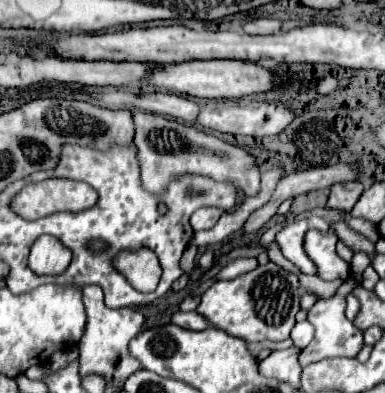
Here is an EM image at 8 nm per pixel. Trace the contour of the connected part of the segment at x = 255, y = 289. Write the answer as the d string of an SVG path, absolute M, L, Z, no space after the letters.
M274 262L258 266L256 270L242 274L234 280L218 280L204 294L196 308L212 326L226 330L246 342L272 340L280 342L290 336L294 316L300 310L300 284L298 278Z

